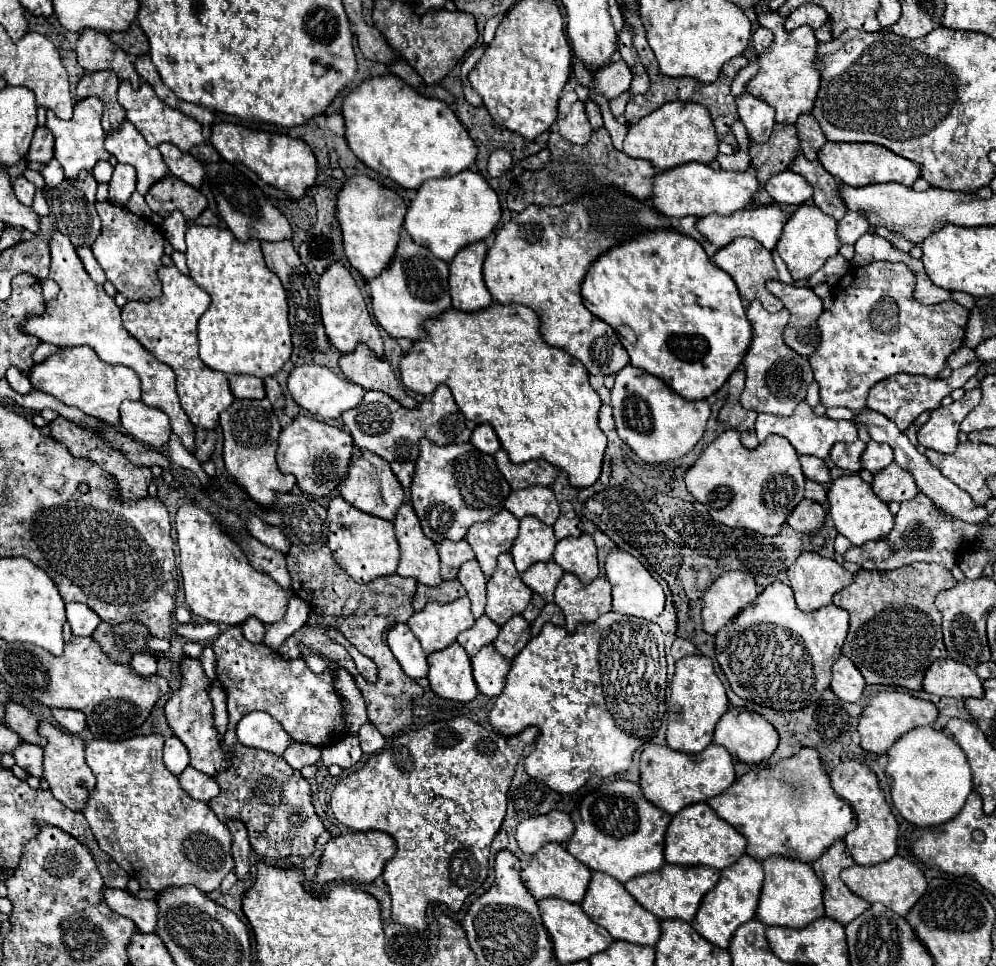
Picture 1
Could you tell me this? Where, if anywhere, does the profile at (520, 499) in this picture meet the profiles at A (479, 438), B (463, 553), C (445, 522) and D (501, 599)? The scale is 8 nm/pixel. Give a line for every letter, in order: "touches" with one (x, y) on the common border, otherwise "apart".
A: apart
B: apart
C: touches (506, 498)
D: apart

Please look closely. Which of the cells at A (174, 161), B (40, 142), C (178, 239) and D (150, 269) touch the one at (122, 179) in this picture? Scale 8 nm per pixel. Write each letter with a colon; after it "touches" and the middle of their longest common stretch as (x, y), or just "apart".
A: apart
B: apart
C: apart
D: touches (116, 204)

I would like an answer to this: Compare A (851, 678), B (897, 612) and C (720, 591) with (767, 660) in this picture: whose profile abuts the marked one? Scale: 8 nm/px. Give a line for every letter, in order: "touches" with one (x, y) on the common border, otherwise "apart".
A: touches (831, 670)
B: touches (848, 623)
C: touches (738, 613)

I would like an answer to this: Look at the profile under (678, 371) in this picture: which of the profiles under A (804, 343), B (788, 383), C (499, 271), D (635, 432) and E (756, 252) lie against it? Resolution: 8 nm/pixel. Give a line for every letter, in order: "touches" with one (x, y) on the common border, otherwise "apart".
A: apart
B: touches (751, 333)
C: touches (594, 261)
D: touches (667, 384)
E: touches (732, 280)

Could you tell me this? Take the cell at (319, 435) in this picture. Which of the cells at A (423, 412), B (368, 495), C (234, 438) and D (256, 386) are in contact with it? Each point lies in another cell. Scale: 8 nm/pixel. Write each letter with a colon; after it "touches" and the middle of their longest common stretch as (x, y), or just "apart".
A: touches (350, 434)
B: touches (345, 476)
C: touches (276, 461)
D: apart

